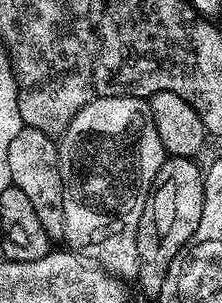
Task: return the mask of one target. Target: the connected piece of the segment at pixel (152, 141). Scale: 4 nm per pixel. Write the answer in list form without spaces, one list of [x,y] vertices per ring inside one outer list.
[[[134,95],[96,98],[96,102],[88,102],[88,106],[84,106],[84,110],[80,110],[74,115],[72,122],[66,127],[66,131],[62,133],[57,141],[57,145],[60,178],[64,186],[65,247],[69,251],[87,256],[89,260],[95,260],[101,268],[105,268],[108,272],[113,272],[115,276],[123,281],[133,281],[138,274],[138,227],[140,226],[140,214],[144,214],[144,202],[150,197],[150,188],[154,185],[154,179],[160,174],[162,164],[168,159],[164,146],[160,142],[160,134],[154,125],[149,103],[145,99]]]

